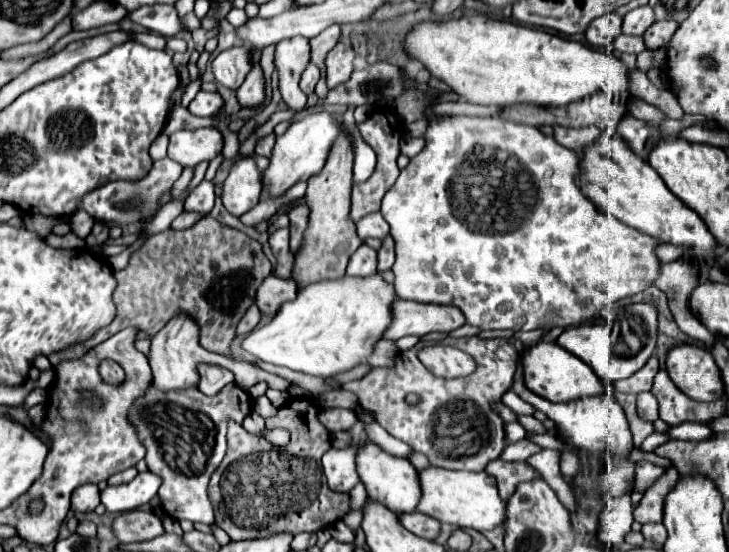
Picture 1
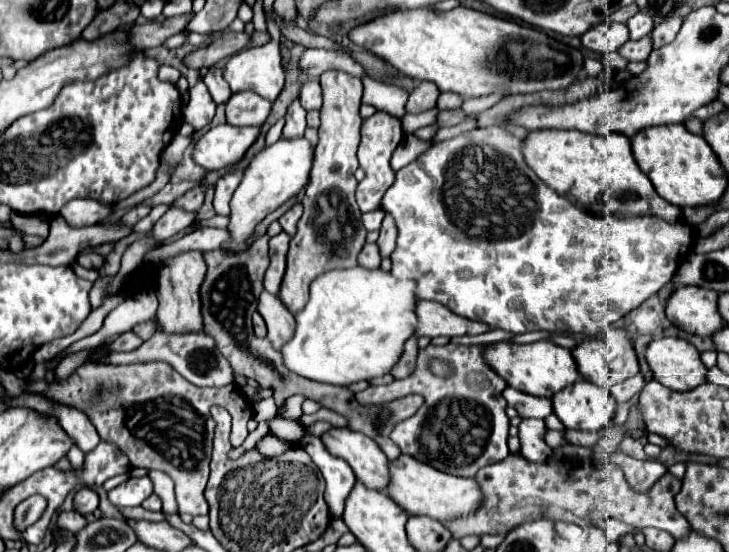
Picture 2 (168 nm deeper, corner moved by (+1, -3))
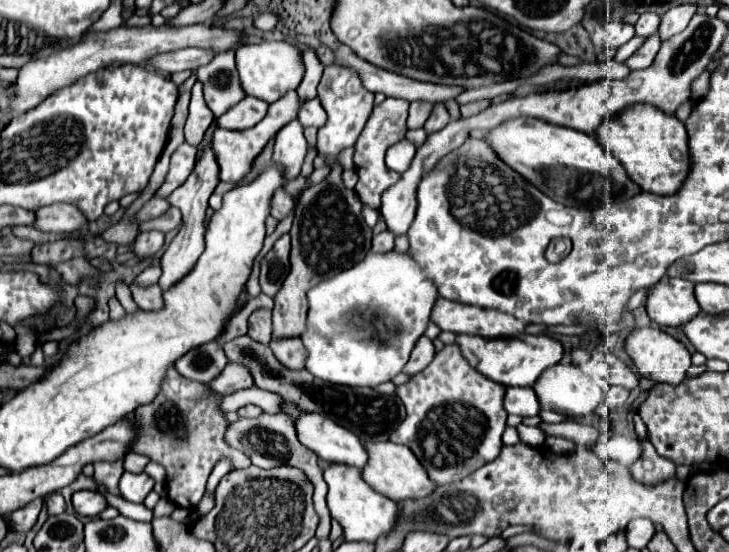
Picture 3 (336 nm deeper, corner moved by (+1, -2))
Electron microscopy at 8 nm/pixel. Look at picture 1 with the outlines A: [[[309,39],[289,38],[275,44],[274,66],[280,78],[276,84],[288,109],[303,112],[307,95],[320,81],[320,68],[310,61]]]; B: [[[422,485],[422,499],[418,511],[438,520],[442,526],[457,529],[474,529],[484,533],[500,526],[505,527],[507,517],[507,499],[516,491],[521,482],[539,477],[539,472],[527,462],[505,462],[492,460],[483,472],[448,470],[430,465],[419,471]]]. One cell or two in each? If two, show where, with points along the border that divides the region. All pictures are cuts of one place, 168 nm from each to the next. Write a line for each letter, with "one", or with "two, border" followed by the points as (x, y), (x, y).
A: two, border (309, 60), (301, 72), (298, 82), (300, 88), (307, 94)
B: two, border (484, 471), (496, 480), (498, 492), (506, 499)

